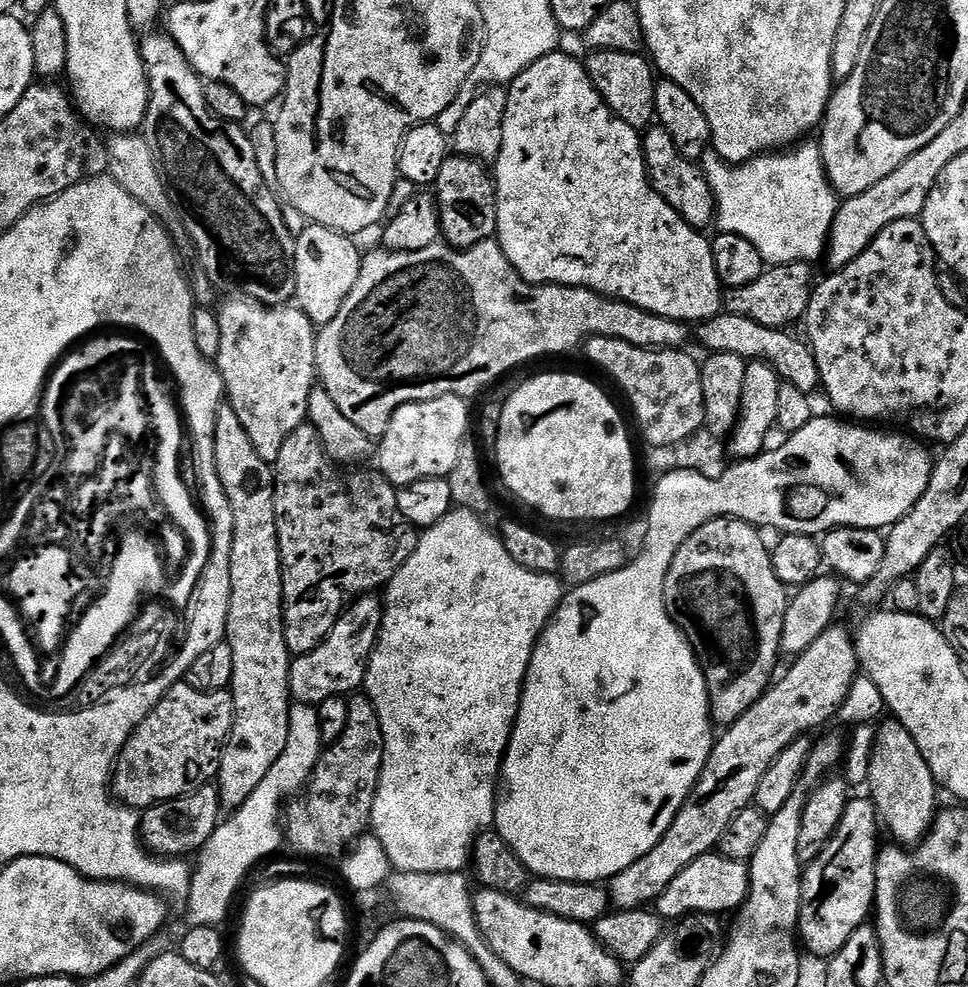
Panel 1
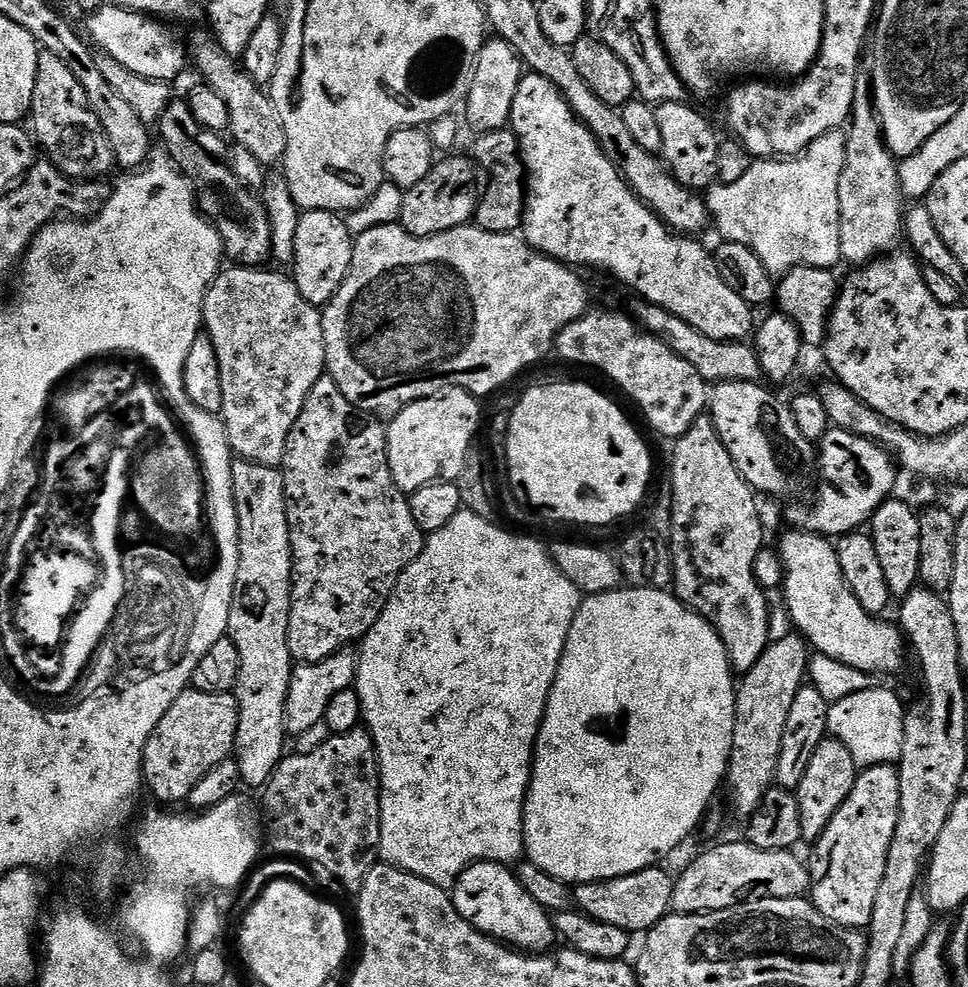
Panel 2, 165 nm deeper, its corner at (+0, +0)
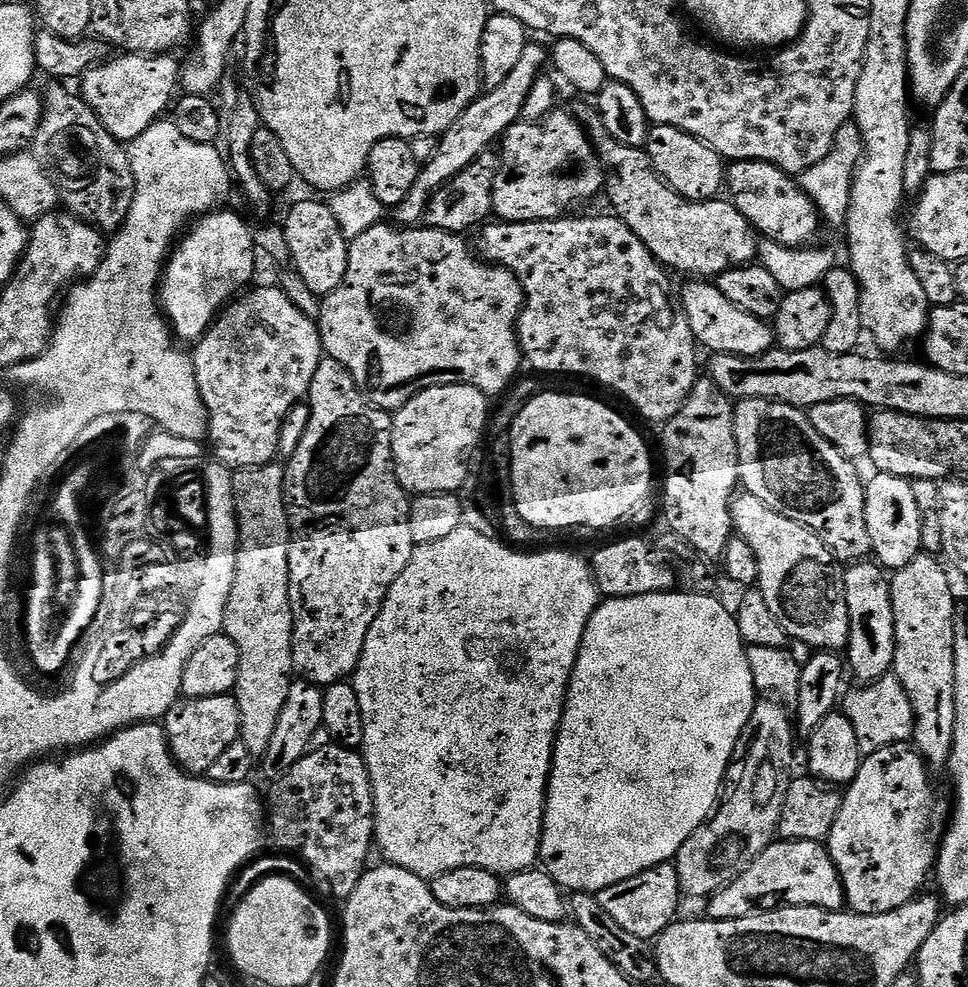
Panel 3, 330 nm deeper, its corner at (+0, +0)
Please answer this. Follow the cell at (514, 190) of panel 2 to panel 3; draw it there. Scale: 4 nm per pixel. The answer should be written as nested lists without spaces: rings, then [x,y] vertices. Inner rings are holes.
[[[553,110],[535,122],[517,122],[505,130],[492,191],[497,221],[525,224],[567,217],[571,208],[592,200],[606,188],[604,167],[583,124],[575,115]]]

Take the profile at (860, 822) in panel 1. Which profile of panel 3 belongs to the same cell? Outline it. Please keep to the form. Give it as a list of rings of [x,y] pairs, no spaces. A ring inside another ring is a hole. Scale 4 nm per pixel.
[[[894,743],[865,755],[858,774],[847,785],[826,847],[840,875],[847,907],[859,916],[877,916],[898,910],[921,895],[923,888],[920,887],[927,880],[929,883],[936,862],[938,838],[944,835],[946,827],[946,804],[940,801],[931,775],[933,773],[911,743]]]

